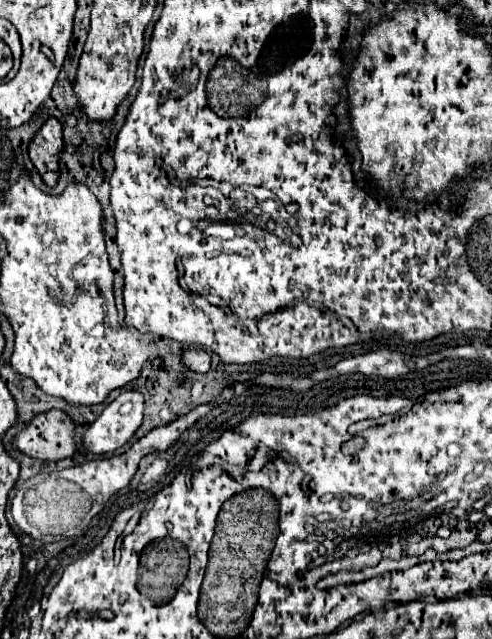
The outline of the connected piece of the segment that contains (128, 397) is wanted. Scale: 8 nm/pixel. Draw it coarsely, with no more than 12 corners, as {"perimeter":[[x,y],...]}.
{"perimeter":[[130,389],[82,435],[90,453],[110,453],[142,425],[144,397]]}

